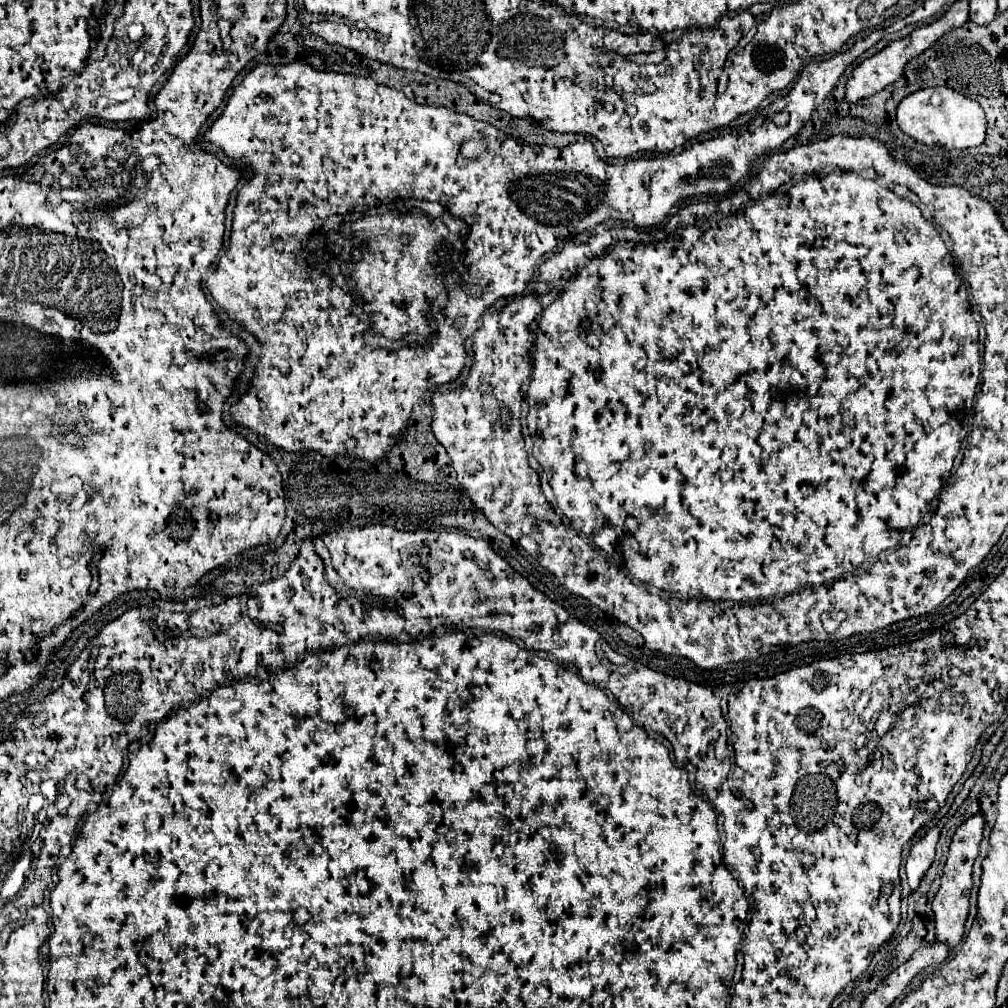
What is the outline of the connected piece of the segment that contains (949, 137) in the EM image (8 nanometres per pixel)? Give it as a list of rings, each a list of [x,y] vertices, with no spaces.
[[[926,87],[904,97],[896,111],[898,127],[924,145],[938,145],[944,149],[978,147],[984,141],[986,117],[974,99],[968,99],[948,87]]]

